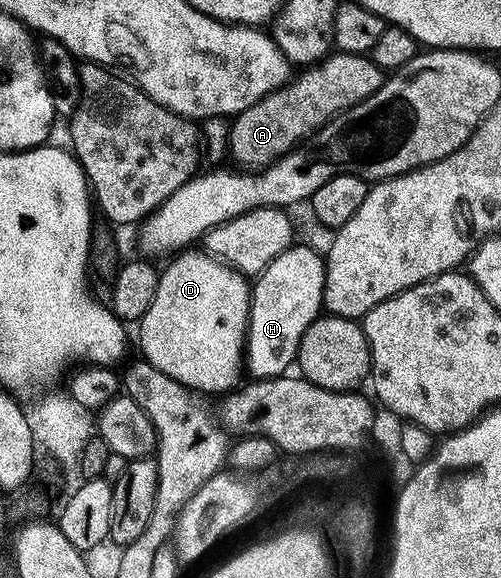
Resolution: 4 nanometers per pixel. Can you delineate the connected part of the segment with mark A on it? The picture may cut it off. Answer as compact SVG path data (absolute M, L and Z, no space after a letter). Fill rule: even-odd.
M339 50L325 56L320 63L305 67L301 72L304 72L301 76L299 74L293 75L284 87L279 88L277 92L271 92L266 98L254 102L254 106L240 112L231 121L228 152L240 163L237 165L241 169L259 170L270 164L275 164L277 158L284 156L291 148L297 147L301 142L307 141L308 137L317 132L322 125L374 95L386 79L384 69L372 61L371 55L359 56Z

